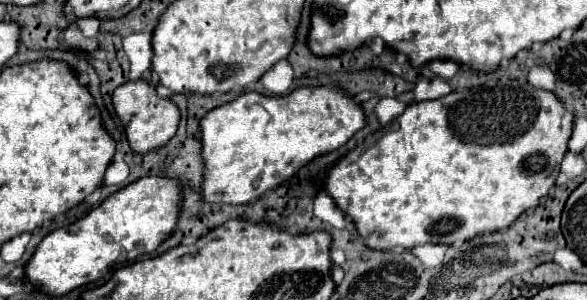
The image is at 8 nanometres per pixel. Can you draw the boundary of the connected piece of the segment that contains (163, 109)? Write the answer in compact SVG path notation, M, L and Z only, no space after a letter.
M133 80L133 82L125 82L123 86L119 86L119 90L115 90L113 94L113 104L115 104L119 118L125 124L131 148L139 154L163 146L175 136L179 128L179 120L181 120L179 106L169 98L161 98L157 94L157 88L145 80Z

